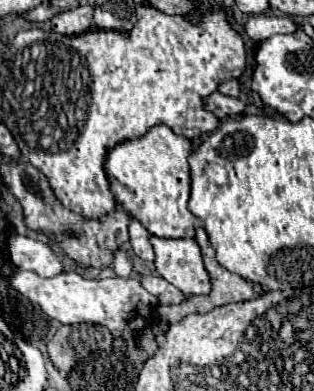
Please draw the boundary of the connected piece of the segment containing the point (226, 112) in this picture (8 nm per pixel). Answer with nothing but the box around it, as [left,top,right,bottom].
[206,93,246,119]

